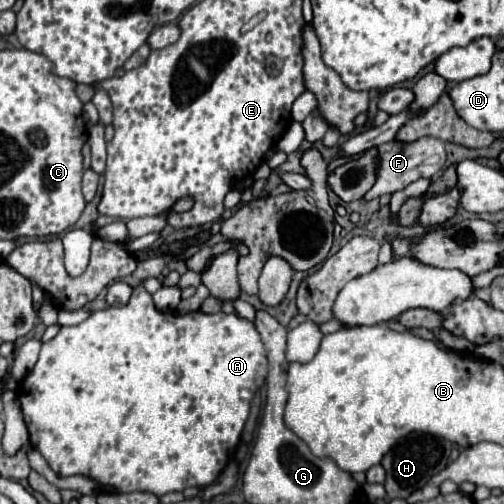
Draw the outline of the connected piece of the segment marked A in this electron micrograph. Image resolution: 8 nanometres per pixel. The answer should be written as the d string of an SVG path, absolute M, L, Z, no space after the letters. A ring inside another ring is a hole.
M142 286L134 288L134 294L126 306L108 306L104 310L98 310L90 314L82 324L76 326L62 326L60 332L42 344L40 358L32 372L20 382L16 388L24 422L30 432L30 442L36 444L38 452L46 458L50 468L58 472L60 476L88 476L96 480L102 486L108 486L120 494L126 492L152 492L156 496L164 496L168 492L182 492L188 486L208 486L212 484L222 470L226 468L232 452L236 450L240 442L240 434L244 428L244 422L250 412L250 400L256 394L256 390L262 384L262 378L266 378L268 362L266 362L266 350L262 344L262 338L256 330L256 326L236 314L204 314L204 312L190 312L190 314L172 314L172 312L160 312L156 310L152 296L146 294Z

